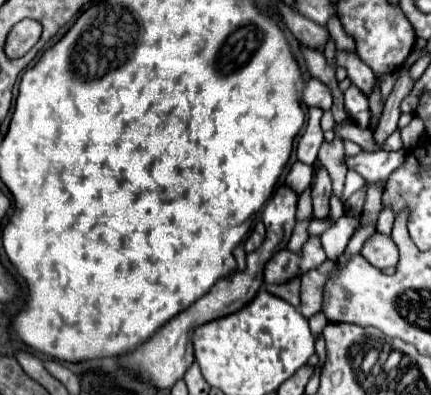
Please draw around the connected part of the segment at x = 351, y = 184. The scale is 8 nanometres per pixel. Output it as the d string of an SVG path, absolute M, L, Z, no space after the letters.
M349 171L349 173L347 173L347 179L345 179L345 189L343 189L343 193L341 193L341 203L345 203L355 191L359 191L359 189L365 187L365 185L367 185L367 181L365 181L359 173Z

